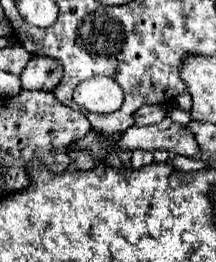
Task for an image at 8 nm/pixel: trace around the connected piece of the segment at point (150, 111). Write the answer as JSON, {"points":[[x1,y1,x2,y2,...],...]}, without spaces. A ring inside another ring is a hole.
{"points":[[143,106,135,112,133,120,135,126,151,126,151,124,159,124,165,118,165,114,167,114,165,106]]}

